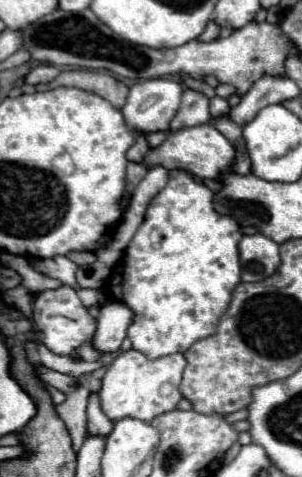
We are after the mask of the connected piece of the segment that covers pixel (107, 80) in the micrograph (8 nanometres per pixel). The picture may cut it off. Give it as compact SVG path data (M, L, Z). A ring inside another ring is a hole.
M69 69L59 73L59 77L55 77L49 87L79 87L85 91L93 91L97 95L101 95L103 99L107 99L109 103L113 103L117 109L123 107L123 103L127 101L129 95L129 87L121 81L117 81L111 75L103 75L103 73L95 73L95 71L87 71L87 69Z

